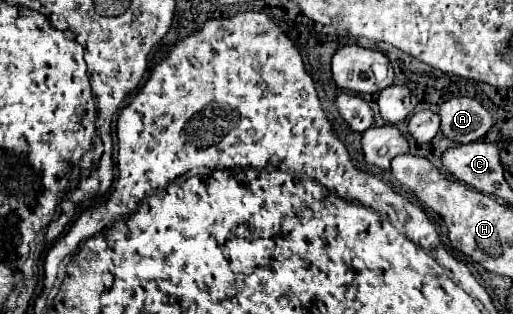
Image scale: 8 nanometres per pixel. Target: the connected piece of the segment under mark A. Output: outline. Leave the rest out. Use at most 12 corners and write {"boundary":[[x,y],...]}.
{"boundary":[[474,98],[440,106],[442,134],[456,144],[482,140],[494,124]]}

